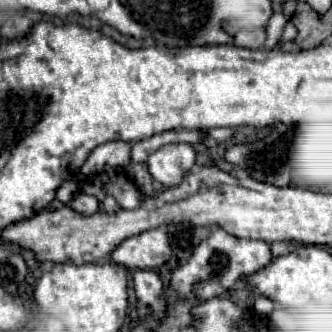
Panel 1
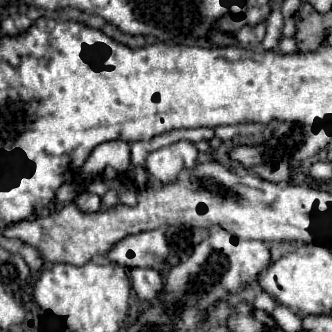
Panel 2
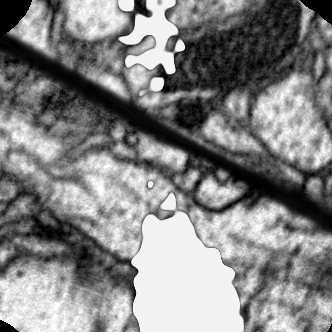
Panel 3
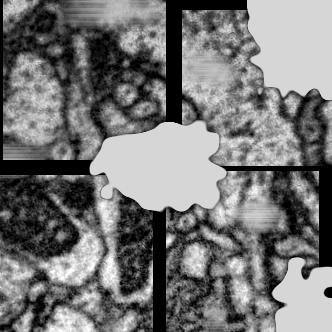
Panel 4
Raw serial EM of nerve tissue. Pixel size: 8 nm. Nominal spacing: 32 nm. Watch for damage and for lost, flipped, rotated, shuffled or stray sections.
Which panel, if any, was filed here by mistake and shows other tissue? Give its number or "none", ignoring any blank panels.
none

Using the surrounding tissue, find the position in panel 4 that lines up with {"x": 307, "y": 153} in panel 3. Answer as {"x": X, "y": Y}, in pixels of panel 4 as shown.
{"x": 37, "y": 74}

